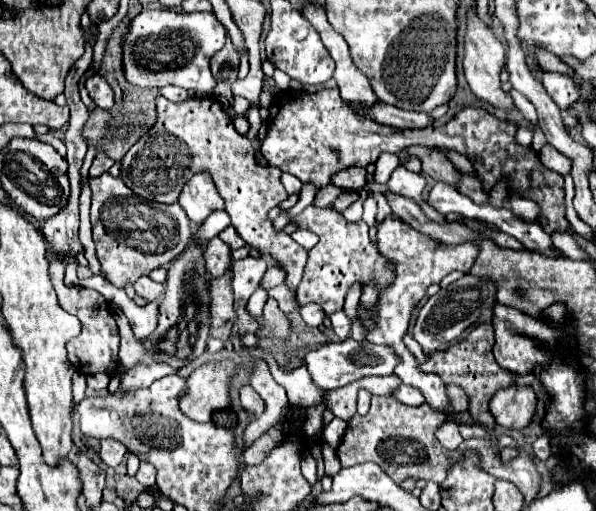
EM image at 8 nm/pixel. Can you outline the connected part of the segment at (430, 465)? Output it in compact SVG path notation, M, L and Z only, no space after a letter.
M372 396L370 412L366 416L356 414L348 422L336 454L342 466L374 462L398 484L404 482L404 478L434 480L436 484L442 484L446 468L454 460L458 460L456 450L446 450L444 446L440 446L434 434L444 422L446 418L440 418L440 414L436 414L436 410L432 410L428 404L406 406L390 396Z

